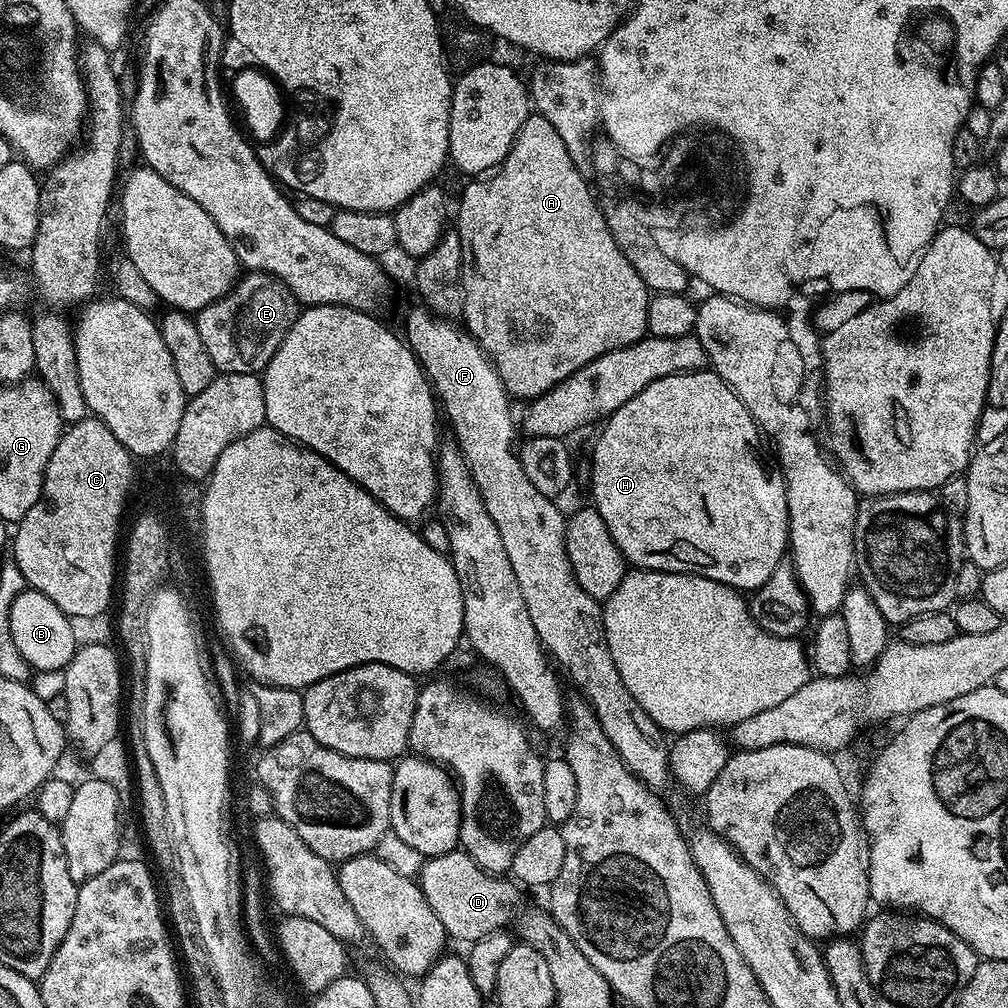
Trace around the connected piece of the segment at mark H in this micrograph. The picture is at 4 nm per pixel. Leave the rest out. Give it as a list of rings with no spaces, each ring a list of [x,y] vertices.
[[[705,370],[658,378],[658,382],[650,382],[646,390],[634,394],[634,398],[626,402],[626,406],[622,406],[613,416],[607,417],[600,430],[600,437],[592,448],[591,503],[598,510],[598,514],[602,514],[602,522],[606,522],[606,530],[610,530],[610,538],[614,538],[618,550],[629,565],[649,572],[689,572],[714,578],[714,582],[722,582],[744,594],[761,588],[766,578],[774,574],[774,570],[789,551],[786,482],[762,439],[760,429],[756,427],[755,418],[746,410],[746,406],[721,376],[717,376],[711,370]]]

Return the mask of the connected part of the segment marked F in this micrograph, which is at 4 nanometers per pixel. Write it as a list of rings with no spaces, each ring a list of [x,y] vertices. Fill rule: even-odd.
[[[423,306],[412,308],[408,312],[408,336],[406,335],[406,343],[412,352],[416,355],[420,362],[421,368],[424,369],[425,376],[428,377],[437,397],[439,407],[448,415],[448,424],[452,427],[454,443],[460,449],[461,454],[466,458],[466,462],[470,466],[470,474],[474,474],[474,482],[478,486],[478,494],[482,494],[482,502],[486,506],[486,511],[489,512],[490,518],[494,518],[494,526],[498,526],[498,534],[502,538],[502,546],[506,546],[506,555],[510,557],[510,566],[514,570],[514,578],[518,578],[518,586],[522,590],[522,598],[526,598],[526,610],[530,610],[530,622],[534,622],[534,630],[538,634],[540,643],[544,645],[549,657],[562,669],[563,675],[573,680],[578,687],[581,688],[583,699],[587,700],[588,704],[594,710],[594,714],[598,718],[598,722],[602,726],[602,730],[606,734],[606,738],[610,738],[610,742],[614,746],[614,750],[618,750],[618,754],[622,758],[622,762],[626,762],[626,766],[632,773],[647,784],[653,790],[661,790],[667,784],[670,784],[670,773],[668,771],[668,749],[667,743],[663,744],[659,740],[662,736],[661,729],[656,727],[656,723],[650,718],[650,714],[646,714],[646,710],[642,706],[638,706],[638,702],[634,698],[634,694],[630,694],[630,690],[626,690],[626,682],[622,682],[622,674],[618,674],[618,666],[614,666],[614,658],[610,654],[610,646],[604,637],[604,613],[601,605],[590,594],[586,594],[586,590],[582,590],[582,586],[578,586],[578,578],[574,578],[574,570],[570,566],[570,558],[566,554],[566,542],[564,541],[564,526],[566,523],[565,513],[560,513],[560,508],[555,499],[546,494],[542,494],[535,488],[534,482],[530,482],[530,478],[526,478],[526,470],[522,470],[522,462],[518,455],[517,445],[512,445],[512,439],[515,438],[516,432],[518,436],[518,428],[512,425],[512,408],[508,405],[510,401],[510,393],[504,387],[502,378],[498,374],[498,370],[492,364],[491,358],[484,353],[480,348],[477,340],[470,335],[463,327],[455,328],[451,319],[443,316],[436,316],[428,311]]]

